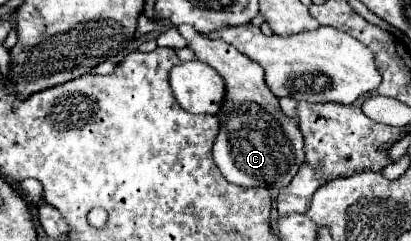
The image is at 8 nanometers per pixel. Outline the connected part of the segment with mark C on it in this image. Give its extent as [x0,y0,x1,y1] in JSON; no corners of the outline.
[178,25,304,189]

